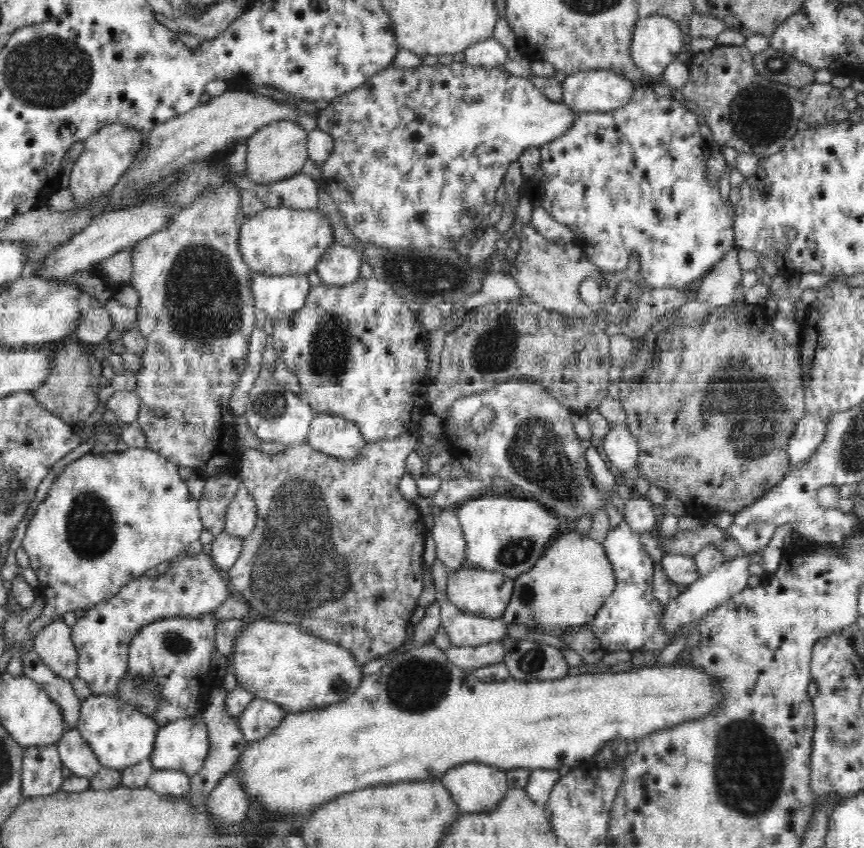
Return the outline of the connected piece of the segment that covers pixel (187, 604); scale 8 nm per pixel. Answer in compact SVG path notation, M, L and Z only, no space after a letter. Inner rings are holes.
M178 554L176 564L158 580L148 580L146 576L136 576L119 589L120 594L114 598L108 597L106 602L98 602L86 610L79 612L74 626L70 627L72 643L78 653L78 678L84 680L93 694L102 695L117 691L122 684L122 676L127 675L129 667L129 644L130 639L142 626L156 622L164 618L201 618L204 614L210 614L228 599L229 585L218 574L216 564L210 560L208 554L196 554L196 556L182 556Z

